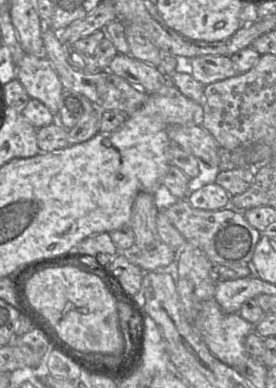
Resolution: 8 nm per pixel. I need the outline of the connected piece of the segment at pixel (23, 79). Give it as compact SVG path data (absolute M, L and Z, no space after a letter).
M25 54L19 63L17 79L30 98L40 100L53 114L58 114L63 86L46 57Z

